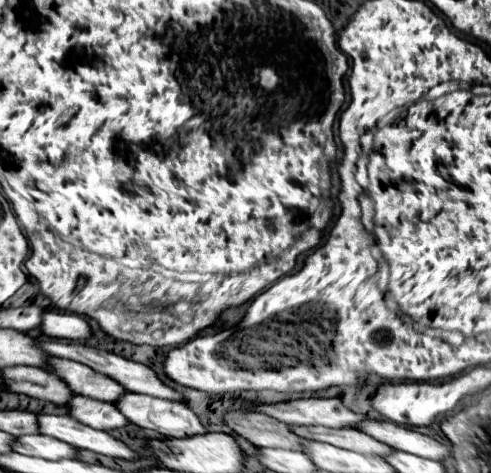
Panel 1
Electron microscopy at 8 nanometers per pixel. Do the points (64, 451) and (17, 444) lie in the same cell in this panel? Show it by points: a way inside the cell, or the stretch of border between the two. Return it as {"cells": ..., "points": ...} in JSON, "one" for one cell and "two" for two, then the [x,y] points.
{"cells":"one","points":[[26,451]]}

